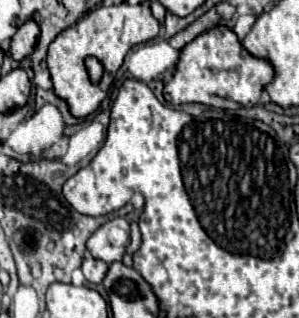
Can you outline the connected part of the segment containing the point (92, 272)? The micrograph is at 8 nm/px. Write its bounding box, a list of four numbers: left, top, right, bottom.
[82,255,108,283]

